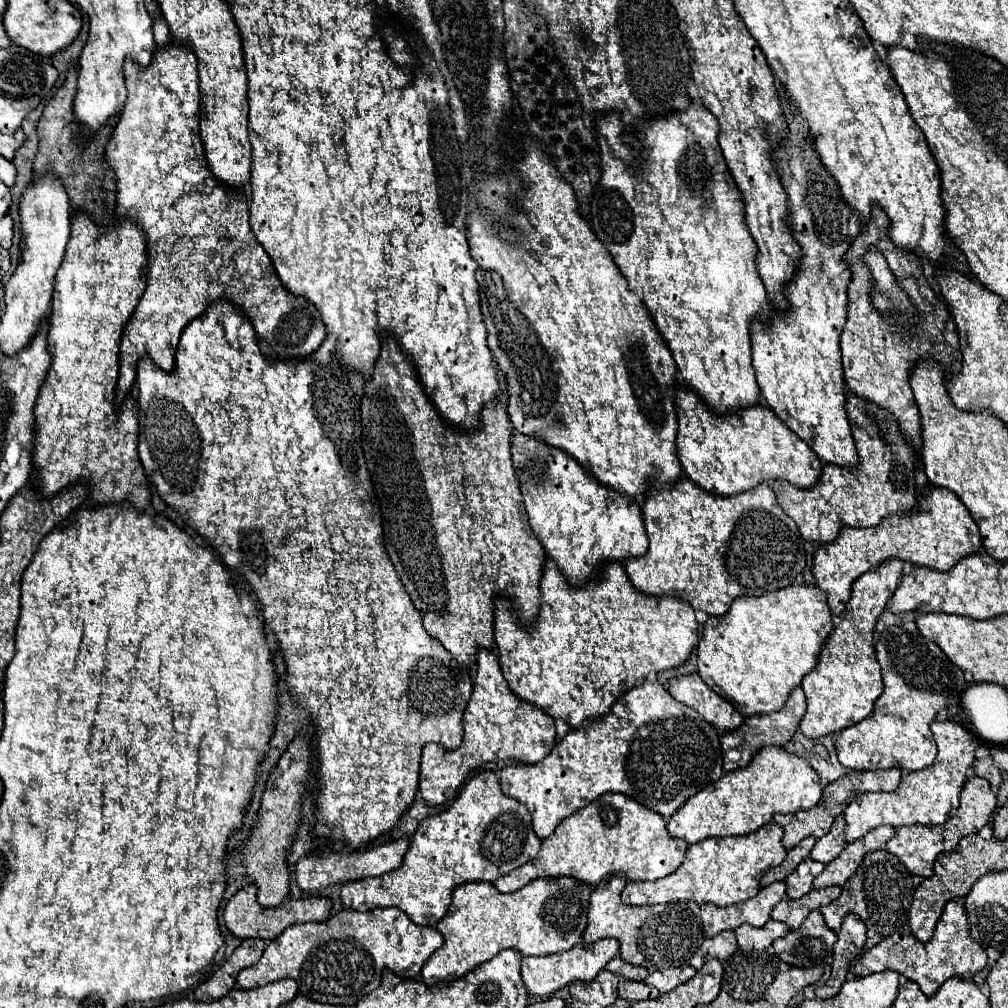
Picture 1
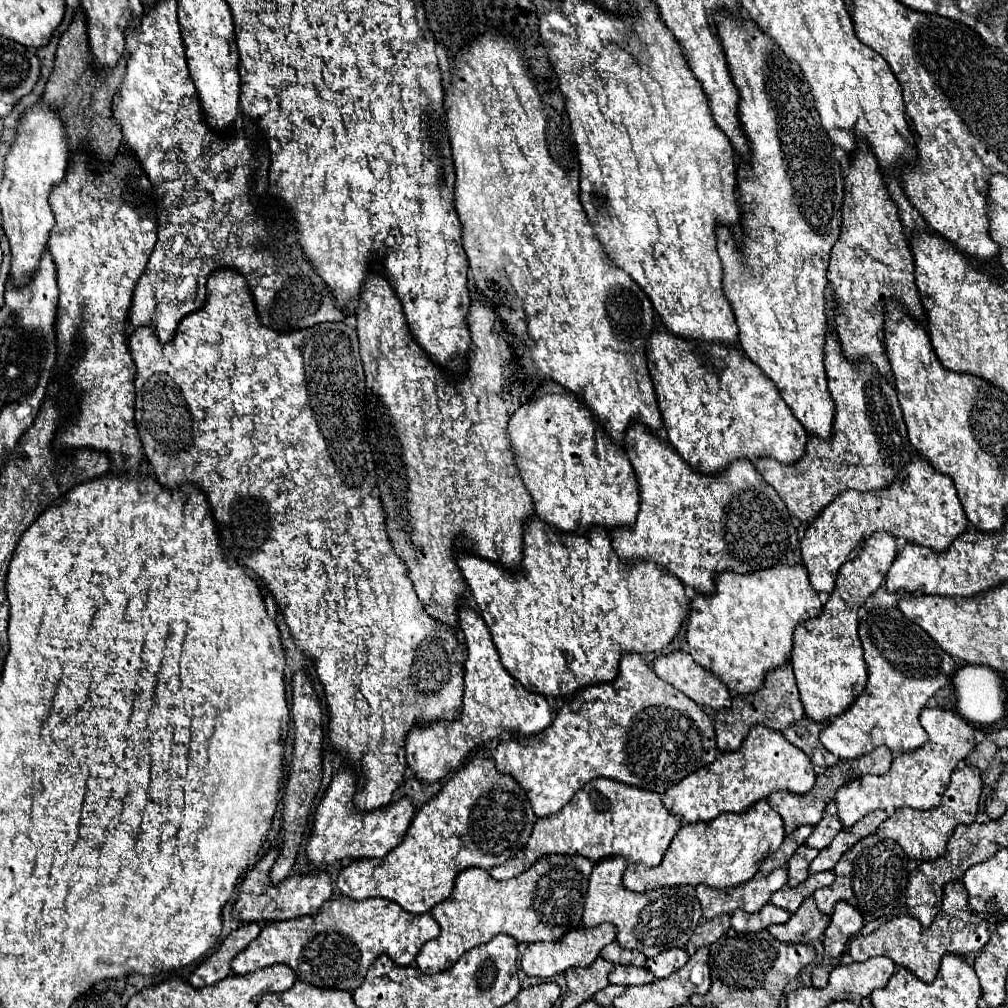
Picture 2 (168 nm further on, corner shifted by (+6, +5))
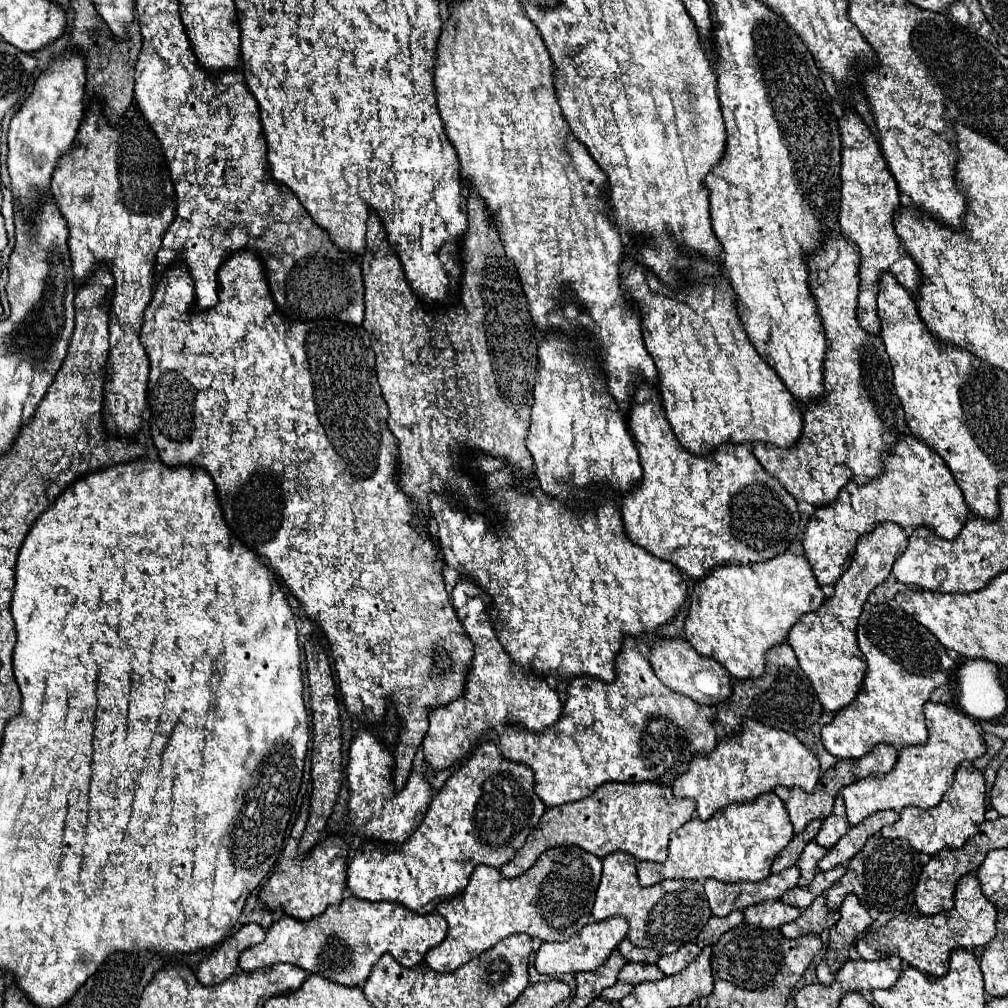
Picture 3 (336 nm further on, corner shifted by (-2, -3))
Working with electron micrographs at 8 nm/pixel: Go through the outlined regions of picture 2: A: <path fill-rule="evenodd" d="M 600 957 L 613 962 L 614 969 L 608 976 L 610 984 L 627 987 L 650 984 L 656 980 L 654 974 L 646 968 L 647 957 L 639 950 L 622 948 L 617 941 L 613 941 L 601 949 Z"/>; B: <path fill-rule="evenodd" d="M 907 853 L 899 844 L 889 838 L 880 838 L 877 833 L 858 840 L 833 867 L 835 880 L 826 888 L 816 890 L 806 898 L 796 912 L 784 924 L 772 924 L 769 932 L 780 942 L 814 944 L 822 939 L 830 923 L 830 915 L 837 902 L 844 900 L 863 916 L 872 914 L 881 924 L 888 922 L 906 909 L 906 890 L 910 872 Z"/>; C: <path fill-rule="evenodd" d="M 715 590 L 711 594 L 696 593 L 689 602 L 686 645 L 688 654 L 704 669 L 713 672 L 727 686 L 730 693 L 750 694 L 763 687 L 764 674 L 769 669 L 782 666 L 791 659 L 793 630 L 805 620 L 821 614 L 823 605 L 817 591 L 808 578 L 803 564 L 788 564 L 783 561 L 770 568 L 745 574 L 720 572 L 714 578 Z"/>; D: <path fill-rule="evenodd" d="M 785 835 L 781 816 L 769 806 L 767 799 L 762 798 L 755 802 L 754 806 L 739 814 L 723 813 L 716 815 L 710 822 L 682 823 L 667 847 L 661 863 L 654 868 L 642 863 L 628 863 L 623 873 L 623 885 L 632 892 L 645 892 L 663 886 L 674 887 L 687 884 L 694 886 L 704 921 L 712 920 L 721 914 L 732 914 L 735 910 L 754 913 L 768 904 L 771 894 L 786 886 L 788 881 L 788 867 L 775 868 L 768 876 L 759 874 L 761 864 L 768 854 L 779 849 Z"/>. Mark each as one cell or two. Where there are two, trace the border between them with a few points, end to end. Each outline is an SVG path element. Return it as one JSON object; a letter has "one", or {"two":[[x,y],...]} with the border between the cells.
{"A":{"two":[[614,965],[632,964],[645,967]]},"B":{"two":[[812,895],[816,906],[829,915]]},"C":"one","D":{"two":[[758,875],[729,887],[711,887],[703,883],[699,883],[695,887]]}}

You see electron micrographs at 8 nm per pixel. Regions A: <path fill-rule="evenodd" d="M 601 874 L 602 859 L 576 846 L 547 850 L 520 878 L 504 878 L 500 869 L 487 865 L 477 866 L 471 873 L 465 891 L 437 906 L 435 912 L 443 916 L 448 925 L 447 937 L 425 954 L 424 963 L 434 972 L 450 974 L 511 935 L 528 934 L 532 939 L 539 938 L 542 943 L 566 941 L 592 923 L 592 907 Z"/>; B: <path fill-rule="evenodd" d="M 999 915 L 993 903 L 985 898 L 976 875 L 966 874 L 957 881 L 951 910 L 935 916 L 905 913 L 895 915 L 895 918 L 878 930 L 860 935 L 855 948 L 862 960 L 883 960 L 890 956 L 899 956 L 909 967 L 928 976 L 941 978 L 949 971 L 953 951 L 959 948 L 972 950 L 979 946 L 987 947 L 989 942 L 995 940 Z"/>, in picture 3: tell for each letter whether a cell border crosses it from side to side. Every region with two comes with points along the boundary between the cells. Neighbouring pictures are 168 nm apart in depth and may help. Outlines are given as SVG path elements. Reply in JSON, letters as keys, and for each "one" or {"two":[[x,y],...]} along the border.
{"A":"one","B":"one"}

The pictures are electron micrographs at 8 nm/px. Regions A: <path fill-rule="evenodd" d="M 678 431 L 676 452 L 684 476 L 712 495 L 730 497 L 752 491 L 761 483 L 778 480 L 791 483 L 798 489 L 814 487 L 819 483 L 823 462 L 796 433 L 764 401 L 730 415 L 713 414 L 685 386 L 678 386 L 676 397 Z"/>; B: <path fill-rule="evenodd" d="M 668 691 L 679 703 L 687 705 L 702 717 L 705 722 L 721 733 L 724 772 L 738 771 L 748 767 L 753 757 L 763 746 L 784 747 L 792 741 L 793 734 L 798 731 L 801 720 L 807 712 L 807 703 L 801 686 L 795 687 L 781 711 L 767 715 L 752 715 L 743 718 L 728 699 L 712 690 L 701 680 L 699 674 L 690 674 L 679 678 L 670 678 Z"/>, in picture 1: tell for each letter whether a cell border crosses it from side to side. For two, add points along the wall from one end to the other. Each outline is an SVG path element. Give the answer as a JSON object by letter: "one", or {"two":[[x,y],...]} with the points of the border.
{"A":"one","B":{"two":[[744,718],[740,726],[735,730],[721,733]]}}

